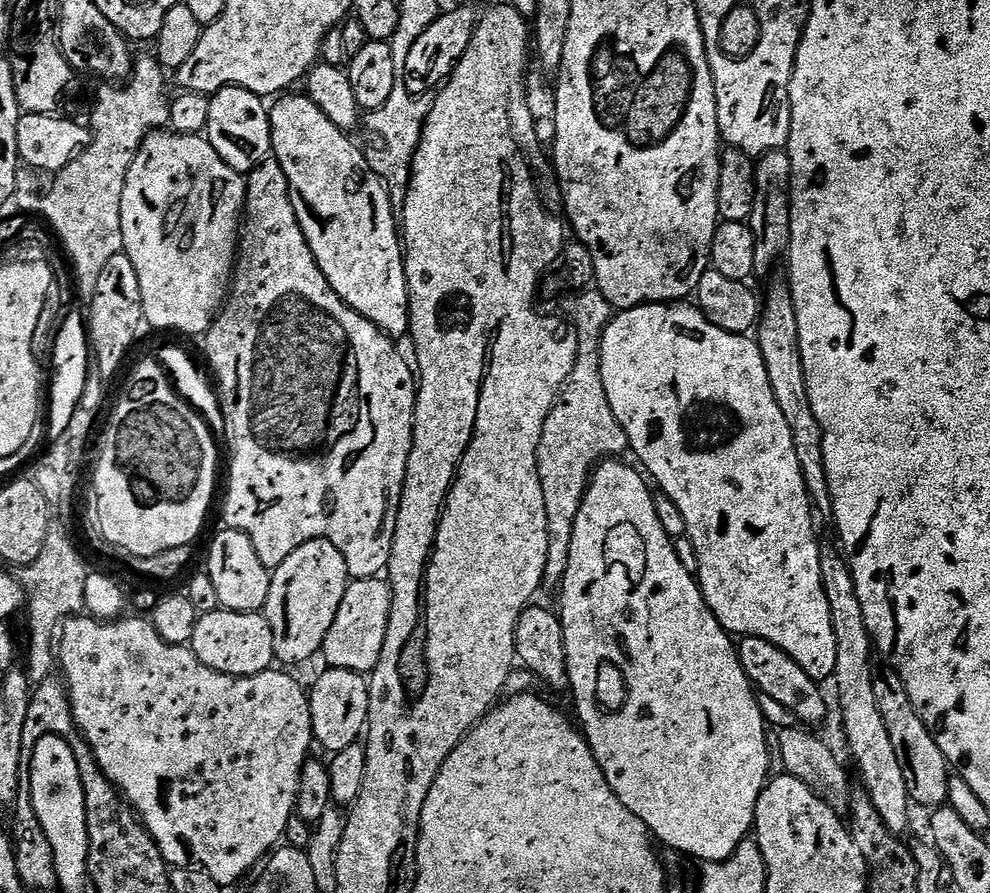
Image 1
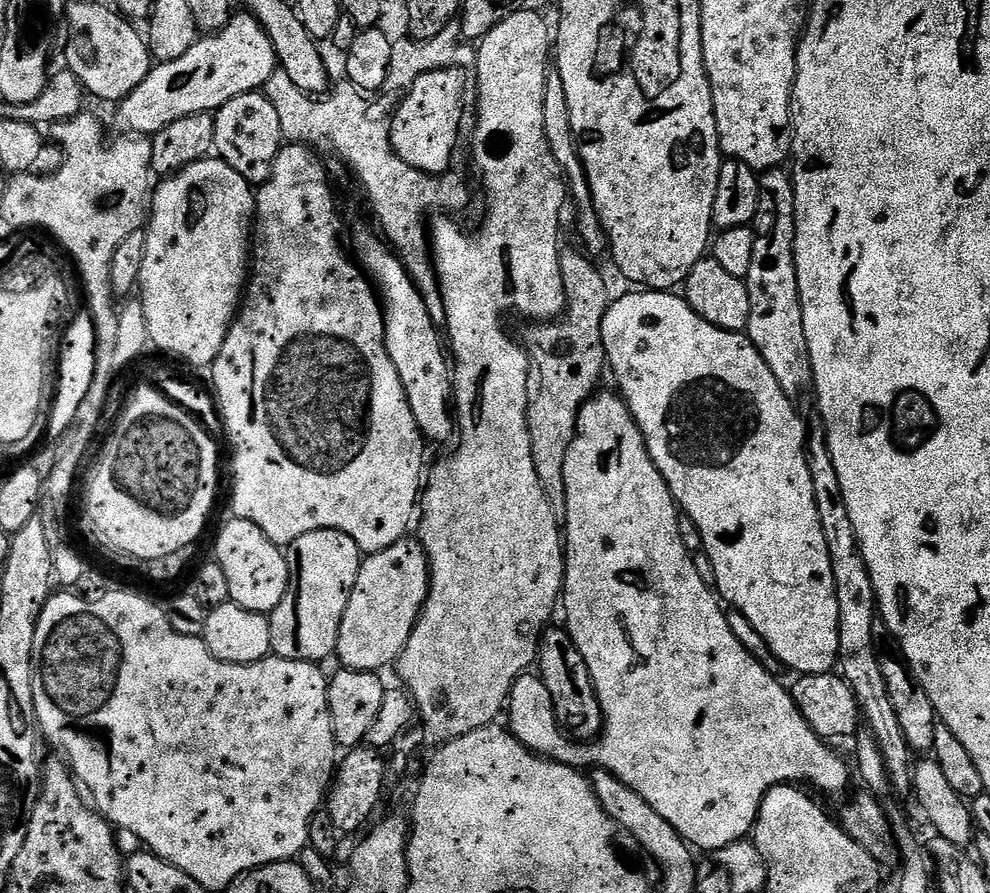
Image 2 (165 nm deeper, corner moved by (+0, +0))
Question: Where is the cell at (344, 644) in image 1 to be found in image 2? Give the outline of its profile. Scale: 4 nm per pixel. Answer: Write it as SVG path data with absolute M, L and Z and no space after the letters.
M405 538L394 542L394 546L386 546L386 550L365 555L360 561L358 582L354 582L354 590L350 590L350 598L346 602L346 614L342 614L335 659L340 659L344 668L355 672L379 673L380 668L387 664L388 667L395 665L418 622L427 597L428 555L419 539Z

